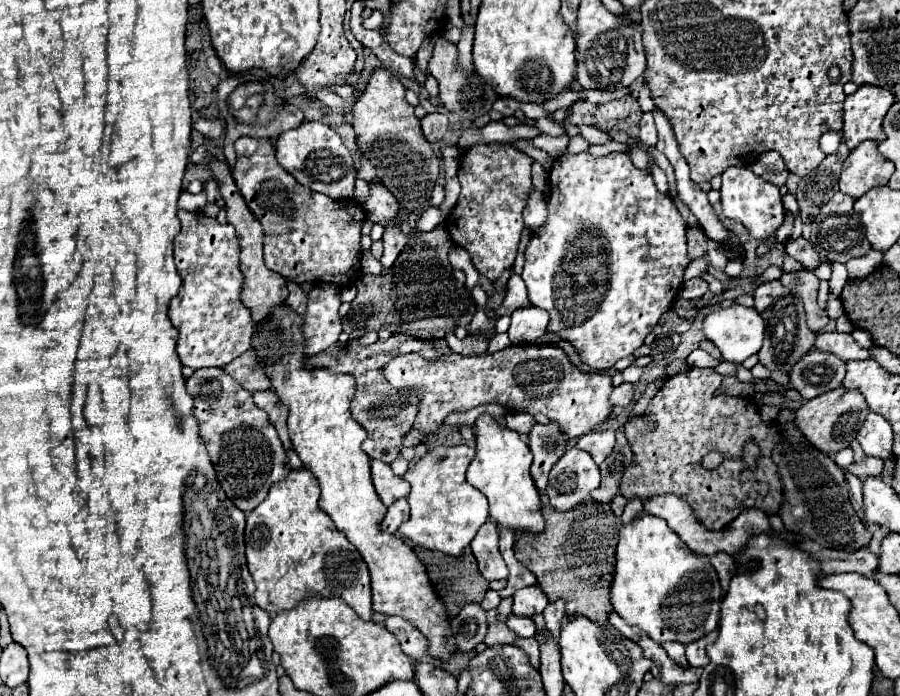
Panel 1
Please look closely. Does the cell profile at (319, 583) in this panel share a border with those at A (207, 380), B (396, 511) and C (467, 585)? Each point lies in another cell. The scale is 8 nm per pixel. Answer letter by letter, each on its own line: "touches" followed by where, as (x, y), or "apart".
A: touches (269, 491)
B: apart
C: apart

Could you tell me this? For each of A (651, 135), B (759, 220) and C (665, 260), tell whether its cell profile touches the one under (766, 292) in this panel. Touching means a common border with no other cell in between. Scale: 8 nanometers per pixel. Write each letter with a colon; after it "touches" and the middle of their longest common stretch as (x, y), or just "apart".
A: apart
B: apart
C: apart

